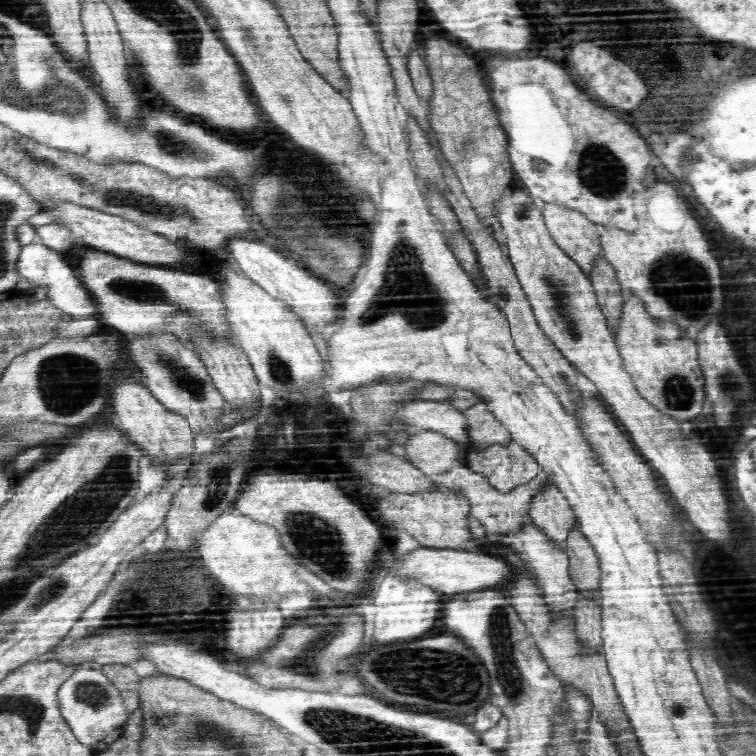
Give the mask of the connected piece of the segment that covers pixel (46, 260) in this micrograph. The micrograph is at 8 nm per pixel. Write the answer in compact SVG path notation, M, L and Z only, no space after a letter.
M39 241L21 246L17 260L17 271L20 278L32 282L36 287L47 288L47 299L66 315L76 319L96 319L96 306L93 304L89 292L85 286L81 285L80 279L76 278L75 270L72 270L70 263L58 251Z

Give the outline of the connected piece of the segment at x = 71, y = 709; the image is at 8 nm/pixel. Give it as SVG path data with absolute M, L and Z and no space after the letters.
M90 665L78 666L74 674L61 683L57 690L57 702L61 717L68 723L75 738L88 747L92 754L106 750L122 737L129 721L130 714L126 712L117 688L102 670L92 669Z

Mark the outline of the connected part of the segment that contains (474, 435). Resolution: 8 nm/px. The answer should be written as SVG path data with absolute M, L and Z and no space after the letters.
M477 402L474 406L464 410L469 426L471 445L486 449L494 444L508 446L511 444L511 434L506 427L488 410L485 402Z

